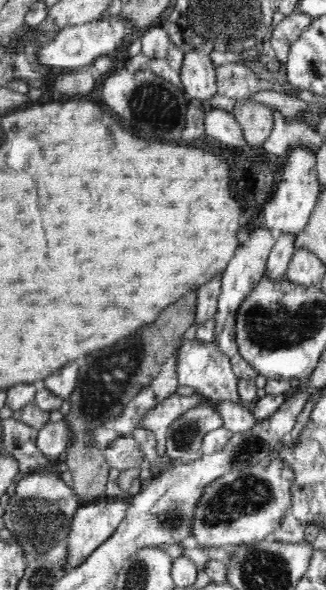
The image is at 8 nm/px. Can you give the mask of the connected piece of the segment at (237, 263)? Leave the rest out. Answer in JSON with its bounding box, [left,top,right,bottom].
[213,225,276,358]

